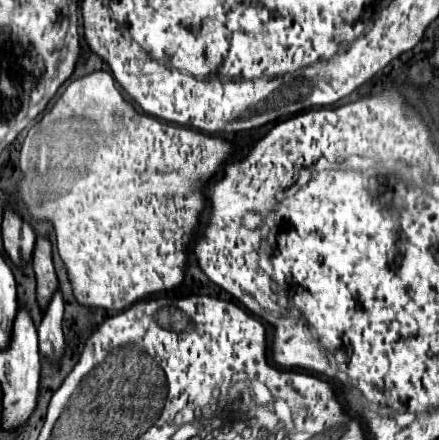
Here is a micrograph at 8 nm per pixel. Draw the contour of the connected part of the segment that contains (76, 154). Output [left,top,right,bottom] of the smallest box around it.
[19,71,233,311]

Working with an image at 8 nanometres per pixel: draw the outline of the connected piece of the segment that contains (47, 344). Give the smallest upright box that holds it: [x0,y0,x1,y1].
[37,289,63,361]

